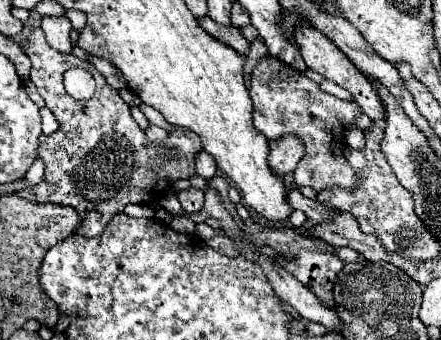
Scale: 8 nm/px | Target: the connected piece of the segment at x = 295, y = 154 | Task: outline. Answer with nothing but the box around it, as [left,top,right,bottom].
[268,136,304,178]

